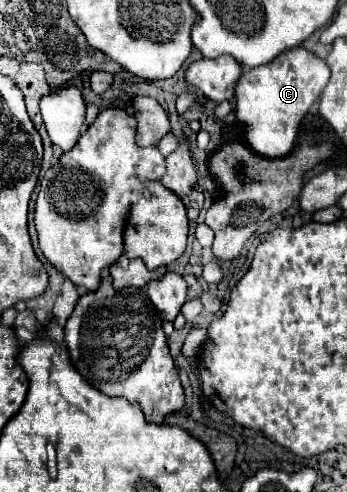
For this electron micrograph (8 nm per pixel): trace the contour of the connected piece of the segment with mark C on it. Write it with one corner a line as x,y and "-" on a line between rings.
306,48
282,52
264,68
244,70
236,86
236,118
246,128
248,146
264,158
286,156
296,142
300,120
330,80
328,64

